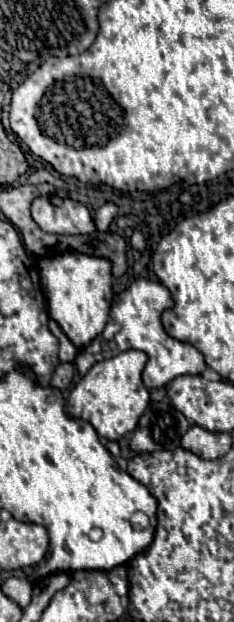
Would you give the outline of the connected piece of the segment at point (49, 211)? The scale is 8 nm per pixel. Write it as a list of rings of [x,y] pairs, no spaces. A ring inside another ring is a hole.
[[[39,196],[31,206],[31,214],[43,230],[55,234],[91,234],[97,230],[89,210],[71,198],[55,206],[49,202],[49,196]]]

